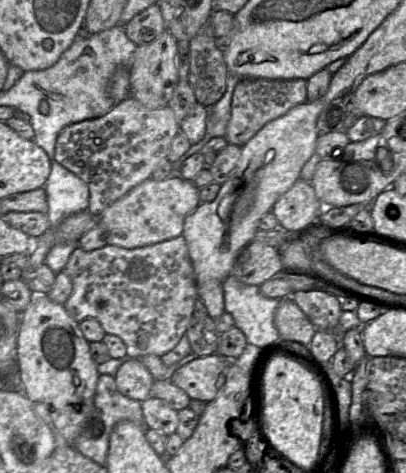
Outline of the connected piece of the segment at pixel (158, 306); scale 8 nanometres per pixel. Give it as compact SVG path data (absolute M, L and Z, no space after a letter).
M182 235L170 240L139 248L126 249L107 244L102 248L85 251L76 246L63 269L71 278L73 290L64 303L67 313L77 322L95 319L106 334L120 338L126 346L126 357L145 355L161 357L172 350L185 334L198 297L197 281Z

